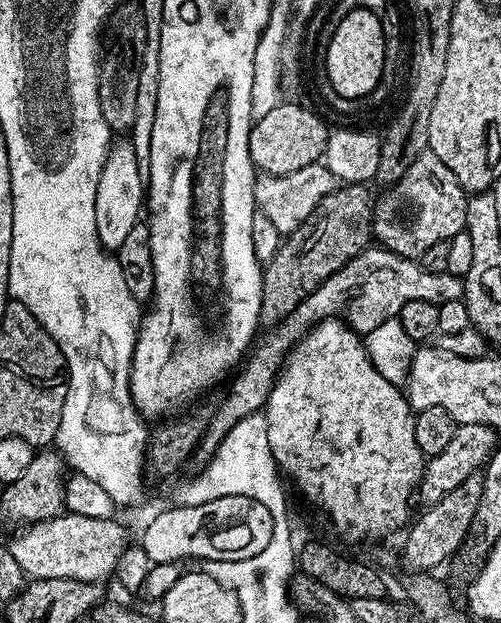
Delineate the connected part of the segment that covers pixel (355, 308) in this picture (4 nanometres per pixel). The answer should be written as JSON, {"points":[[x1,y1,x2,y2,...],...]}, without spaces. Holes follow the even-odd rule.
{"points":[[370,245,360,251,343,269,336,271,323,285,319,285,276,327,268,332,269,336,252,348,251,354,232,378,225,400,210,414,209,424,203,433,195,452,196,462,204,465,212,459,225,440,226,433,248,415,258,414,264,408,274,385,275,376,282,370,287,356,317,324,324,319,340,317,349,324,352,331,366,337,373,329,388,319,396,319,399,309,407,301,431,301,437,306,451,300,464,298,464,280,449,272,427,273,420,262,405,259,393,251,386,251,380,245],[262,342,262,343,261,343],[261,343,261,344,260,344],[253,355,253,356,252,356]]}

